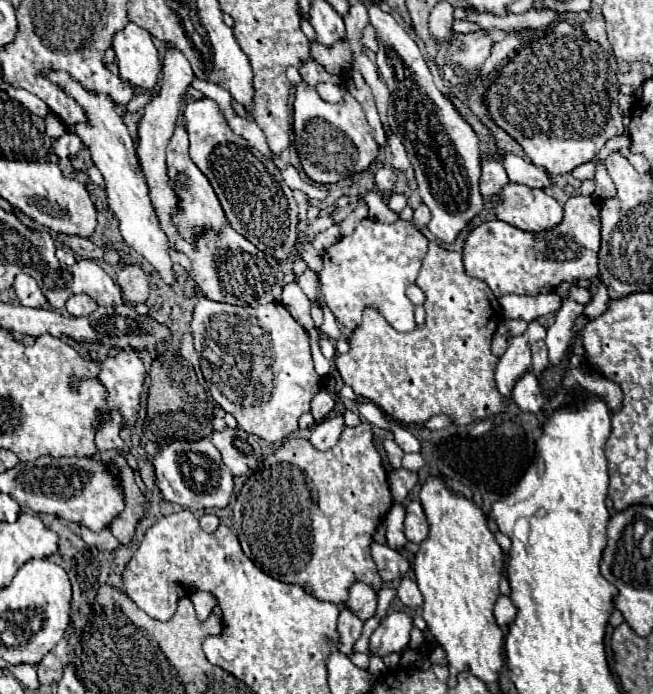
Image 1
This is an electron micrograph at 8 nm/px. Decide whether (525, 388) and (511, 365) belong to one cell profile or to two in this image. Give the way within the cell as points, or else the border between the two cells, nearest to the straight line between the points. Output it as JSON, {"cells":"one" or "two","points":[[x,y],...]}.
{"cells":"two","points":[[510,402],[512,389],[514,389],[514,385],[516,385],[518,379],[520,379],[520,377],[523,377],[526,373],[531,372]]}

